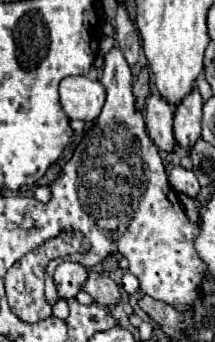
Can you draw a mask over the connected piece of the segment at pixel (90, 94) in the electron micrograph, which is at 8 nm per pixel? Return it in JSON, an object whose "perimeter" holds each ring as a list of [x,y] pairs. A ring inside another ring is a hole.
{"perimeter":[[[67,76],[59,84],[61,106],[69,120],[93,122],[103,104],[105,104],[105,88],[99,80],[89,80],[85,76]]]}

